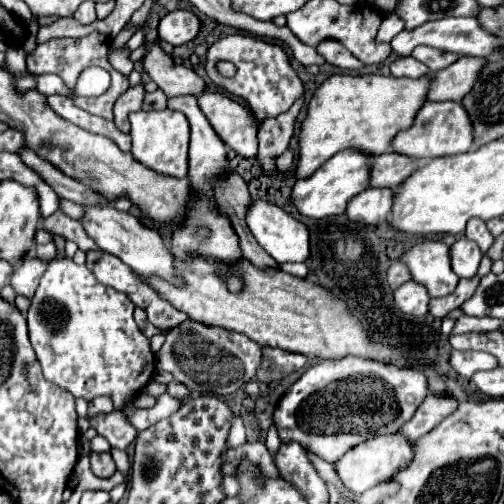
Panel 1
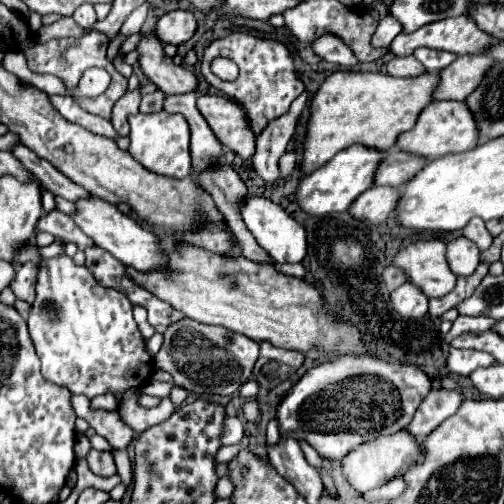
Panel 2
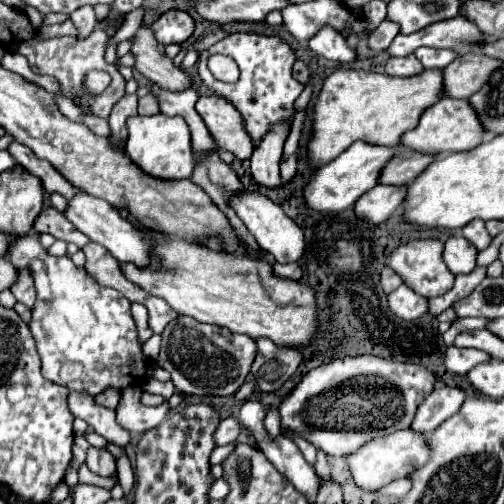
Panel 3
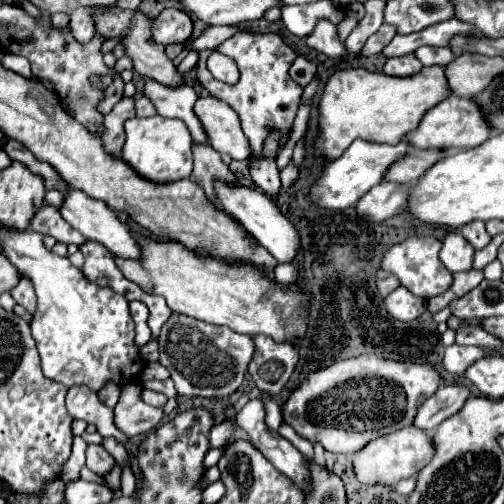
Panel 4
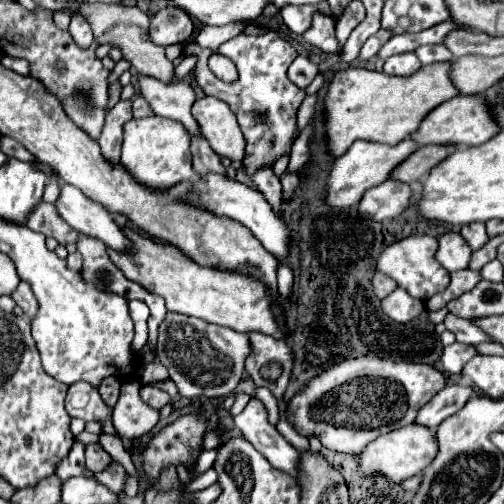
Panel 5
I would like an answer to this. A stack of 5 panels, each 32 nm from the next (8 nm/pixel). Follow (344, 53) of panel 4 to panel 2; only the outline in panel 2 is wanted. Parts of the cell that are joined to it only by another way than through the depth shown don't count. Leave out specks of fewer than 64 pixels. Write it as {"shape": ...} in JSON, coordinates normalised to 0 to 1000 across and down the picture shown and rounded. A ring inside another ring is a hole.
{"shape":[[[635,71],[635,79],[627,79],[619,95],[647,123],[671,127],[679,135],[702,135],[714,127],[706,111],[698,111],[698,99],[679,79],[667,79],[667,71]]]}

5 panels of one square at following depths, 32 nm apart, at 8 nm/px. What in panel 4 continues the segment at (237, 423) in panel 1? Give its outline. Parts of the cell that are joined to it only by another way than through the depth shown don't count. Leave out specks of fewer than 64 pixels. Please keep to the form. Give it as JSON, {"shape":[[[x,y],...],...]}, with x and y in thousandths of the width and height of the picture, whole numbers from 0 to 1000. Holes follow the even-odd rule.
{"shape":[[[444,833],[433,845],[425,845],[425,853],[417,857],[421,889],[433,889],[433,885],[444,885],[444,881],[460,877],[464,873],[464,857],[468,857],[464,833]]]}

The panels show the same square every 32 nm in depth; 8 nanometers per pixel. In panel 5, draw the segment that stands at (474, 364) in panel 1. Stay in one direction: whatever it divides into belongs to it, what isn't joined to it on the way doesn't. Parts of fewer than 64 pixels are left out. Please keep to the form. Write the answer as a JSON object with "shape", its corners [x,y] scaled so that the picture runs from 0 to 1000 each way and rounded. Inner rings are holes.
{"shape":[[[901,679],[901,683],[881,690],[877,726],[893,742],[913,742],[917,730],[925,726],[925,718],[933,718],[940,706],[948,706],[948,694],[940,687],[925,687],[925,683],[905,683]]]}

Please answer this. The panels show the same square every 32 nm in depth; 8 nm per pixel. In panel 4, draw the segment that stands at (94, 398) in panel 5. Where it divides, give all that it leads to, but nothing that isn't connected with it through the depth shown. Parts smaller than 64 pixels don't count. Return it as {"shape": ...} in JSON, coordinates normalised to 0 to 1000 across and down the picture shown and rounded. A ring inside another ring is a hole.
{"shape":[[[139,770],[131,786],[131,806],[143,829],[163,829],[175,841],[187,841],[198,865],[226,869],[238,881],[254,873],[254,865],[238,857],[226,841],[226,813],[206,806],[194,794],[194,782],[175,778],[175,770]]]}

